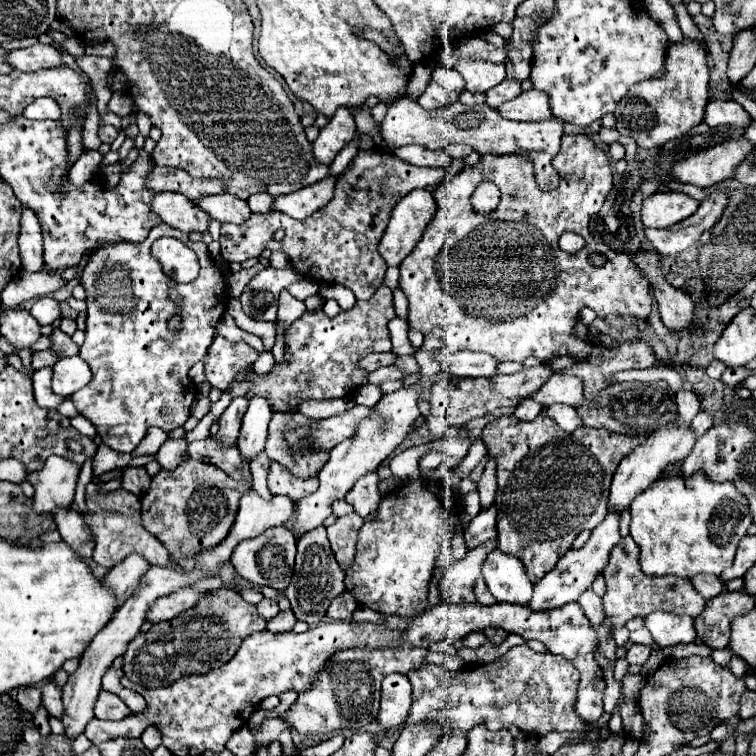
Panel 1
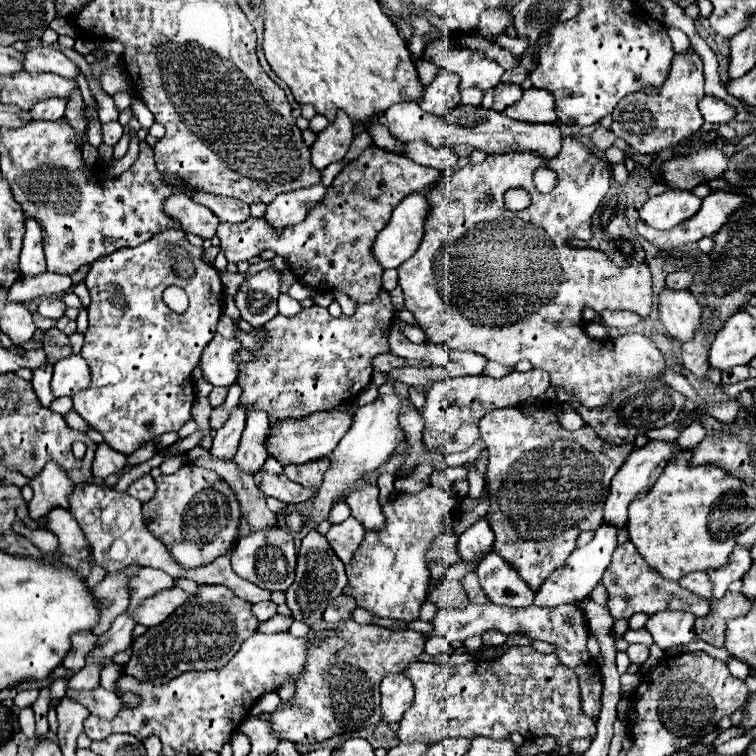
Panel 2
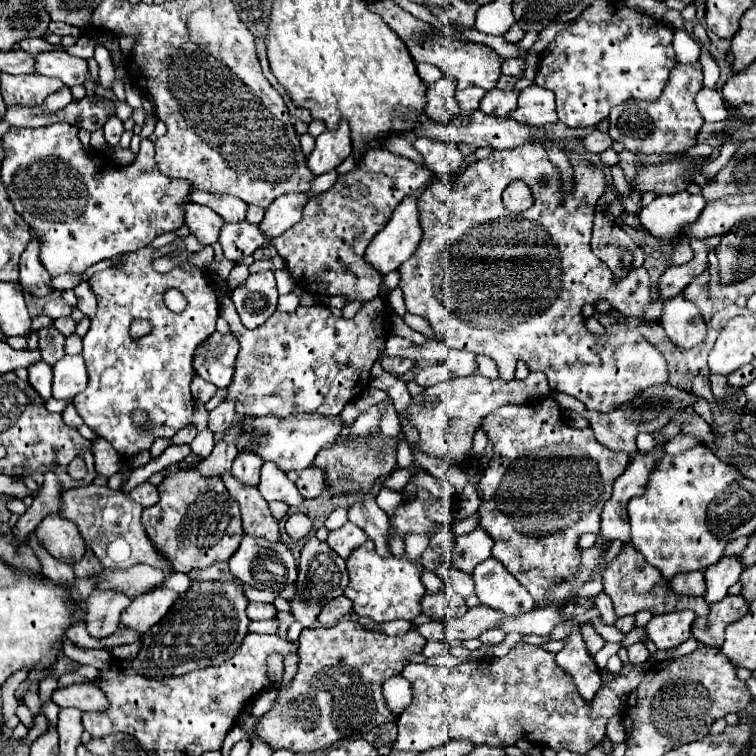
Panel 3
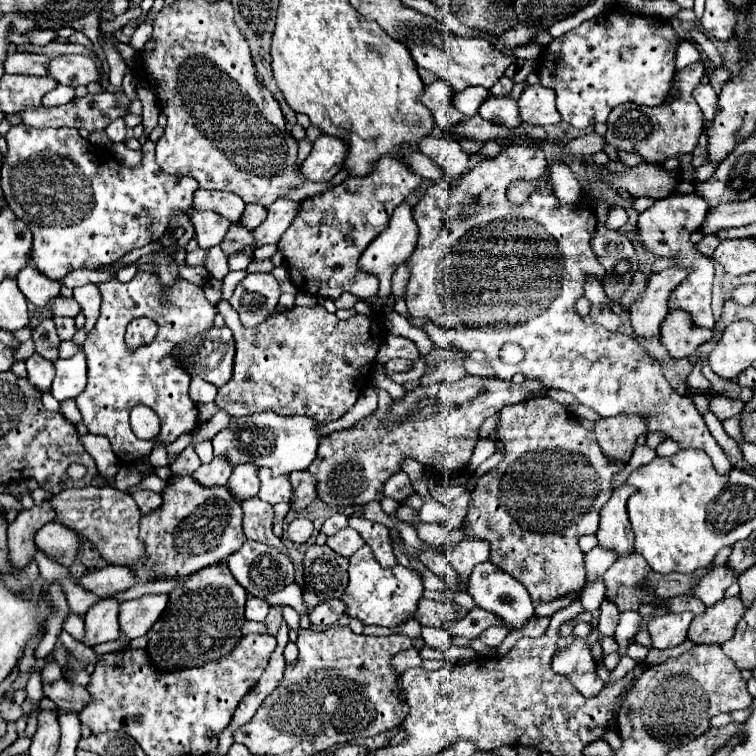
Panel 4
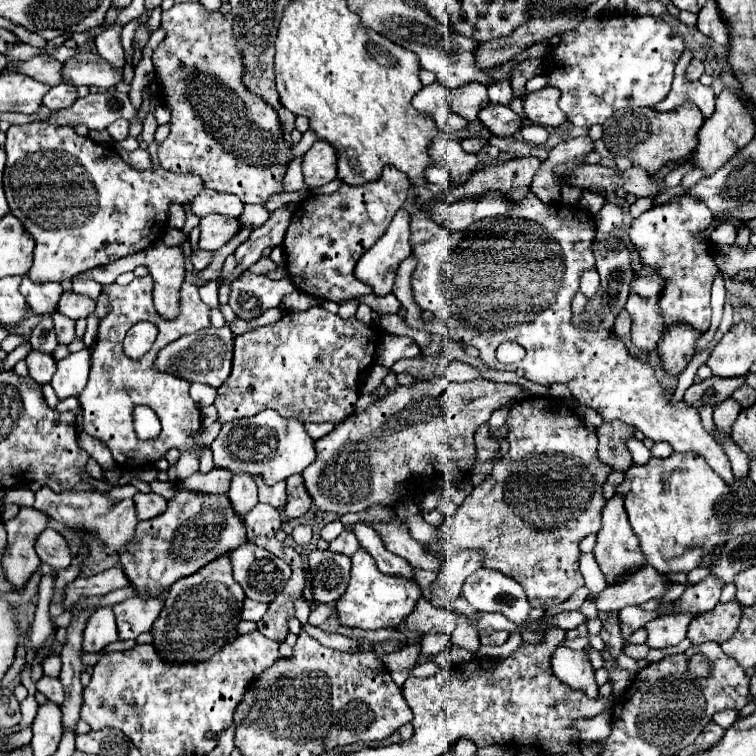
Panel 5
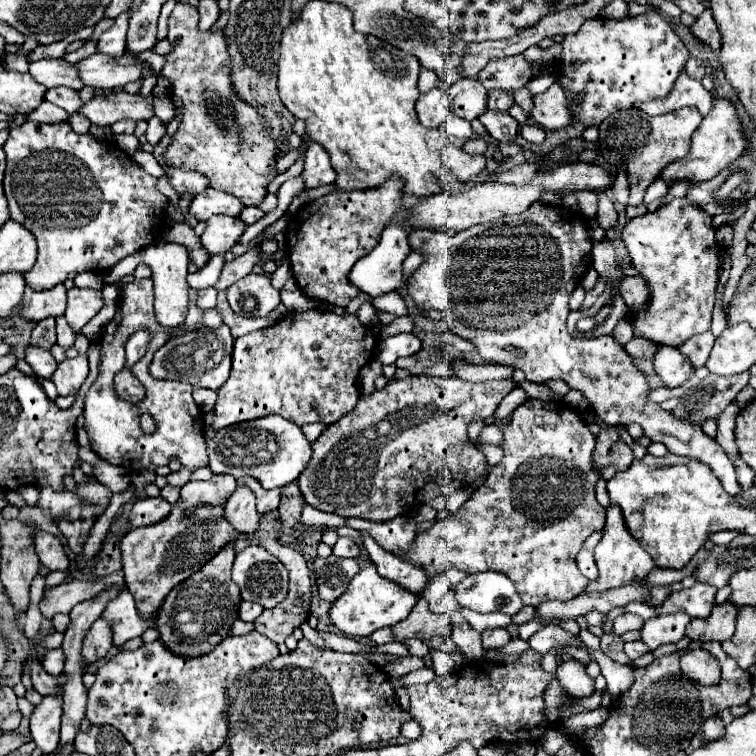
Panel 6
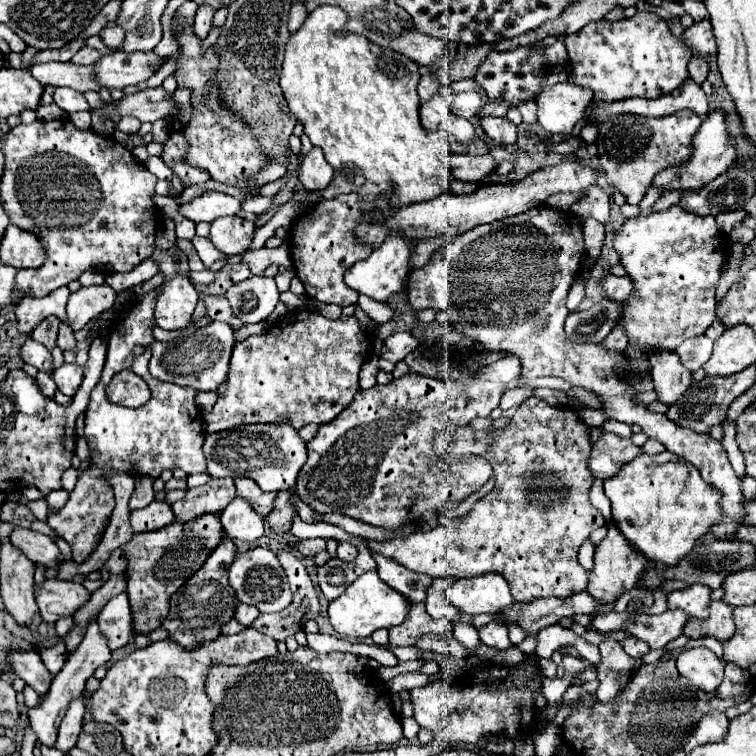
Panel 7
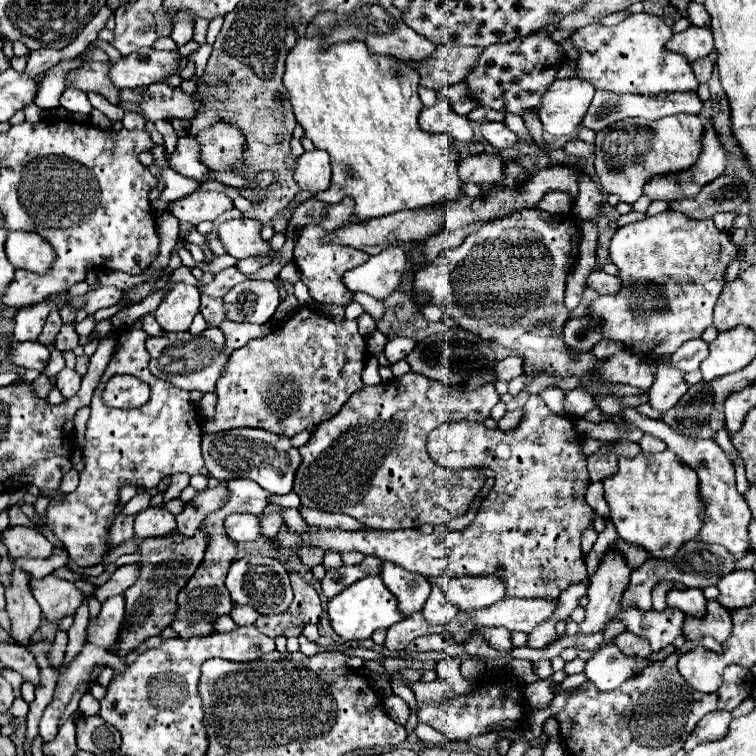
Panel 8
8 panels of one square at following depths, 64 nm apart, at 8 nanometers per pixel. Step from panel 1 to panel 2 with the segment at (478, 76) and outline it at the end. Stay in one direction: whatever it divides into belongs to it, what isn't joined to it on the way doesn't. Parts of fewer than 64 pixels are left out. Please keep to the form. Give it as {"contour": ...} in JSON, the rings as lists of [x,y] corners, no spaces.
{"contour":[[[436,38],[430,40],[430,44],[424,48],[424,60],[430,60],[438,64],[440,68],[458,74],[460,76],[460,90],[464,88],[480,88],[480,90],[490,90],[500,84],[500,76],[504,74],[502,66],[486,58],[482,50],[474,48],[464,48],[458,46],[450,40]]]}

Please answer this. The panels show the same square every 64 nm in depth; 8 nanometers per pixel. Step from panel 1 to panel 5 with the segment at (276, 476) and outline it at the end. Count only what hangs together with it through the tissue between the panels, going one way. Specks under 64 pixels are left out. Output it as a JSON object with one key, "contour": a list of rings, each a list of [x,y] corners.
{"contour":[[[254,476],[256,486],[258,486],[258,500],[264,504],[270,504],[274,508],[282,508],[286,504],[286,484],[274,484],[274,486],[266,486],[264,480],[260,476]]]}

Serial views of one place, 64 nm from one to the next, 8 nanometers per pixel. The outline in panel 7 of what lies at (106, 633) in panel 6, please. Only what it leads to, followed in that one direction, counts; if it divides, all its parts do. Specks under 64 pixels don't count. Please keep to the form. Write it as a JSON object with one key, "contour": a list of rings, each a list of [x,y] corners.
{"contour":[[[94,618],[89,624],[86,630],[86,636],[80,642],[80,646],[76,648],[76,652],[68,656],[64,668],[54,676],[52,686],[50,686],[44,702],[40,706],[28,710],[28,716],[30,716],[32,728],[34,728],[36,736],[38,736],[38,742],[44,744],[44,746],[54,746],[56,736],[58,736],[58,726],[60,726],[60,722],[64,718],[64,712],[68,710],[68,700],[72,700],[72,696],[82,696],[86,692],[86,680],[94,674],[94,670],[98,666],[104,666],[104,664],[108,664],[112,660],[112,652],[110,652],[108,644],[106,644],[104,636],[100,634],[96,621],[96,618]]]}

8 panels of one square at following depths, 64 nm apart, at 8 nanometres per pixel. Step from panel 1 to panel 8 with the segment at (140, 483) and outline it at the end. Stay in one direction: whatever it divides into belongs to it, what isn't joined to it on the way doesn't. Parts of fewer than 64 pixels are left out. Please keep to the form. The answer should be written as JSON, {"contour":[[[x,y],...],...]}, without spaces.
{"contour":[[[156,506],[136,514],[134,530],[142,540],[150,536],[168,536],[168,532],[176,532],[176,520],[166,508]]]}

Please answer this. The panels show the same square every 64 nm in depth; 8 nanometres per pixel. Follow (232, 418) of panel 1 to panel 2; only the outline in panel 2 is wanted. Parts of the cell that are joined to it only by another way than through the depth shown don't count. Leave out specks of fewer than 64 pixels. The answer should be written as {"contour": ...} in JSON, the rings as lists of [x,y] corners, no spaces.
{"contour":[[[236,406],[228,418],[228,422],[216,432],[214,444],[210,454],[218,460],[232,460],[236,454],[236,448],[240,444],[240,436],[244,430],[244,420],[246,420],[246,410],[242,406]]]}

